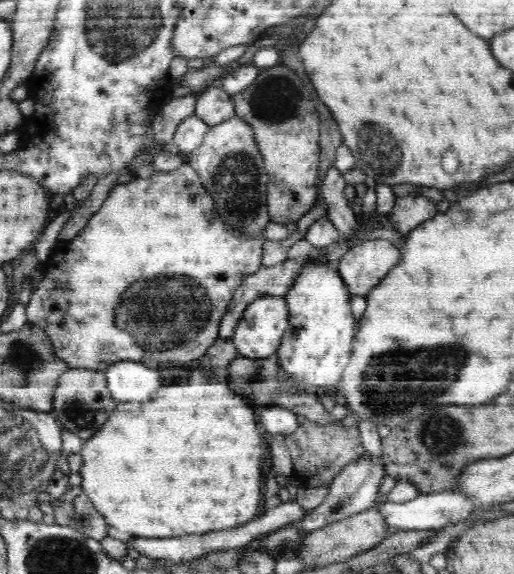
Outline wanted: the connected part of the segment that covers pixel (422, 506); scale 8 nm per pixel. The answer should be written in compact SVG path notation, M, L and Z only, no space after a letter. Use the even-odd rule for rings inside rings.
M459 491L433 492L429 495L417 495L413 500L403 504L395 504L385 501L377 506L379 514L387 526L397 528L398 531L404 530L427 530L439 529L444 526L455 524L469 518L469 514L477 509L475 503L469 501L469 497Z

